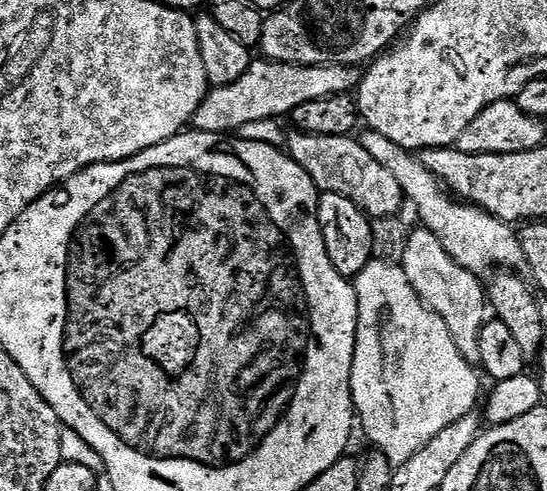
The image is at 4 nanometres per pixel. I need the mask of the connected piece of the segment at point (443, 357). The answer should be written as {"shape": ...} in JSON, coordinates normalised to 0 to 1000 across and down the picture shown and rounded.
{"shape":[[[684,525],[654,562],[644,564],[642,576],[653,601],[653,686],[649,688],[649,721],[642,754],[642,796],[645,796],[649,847],[656,857],[658,878],[660,872],[667,878],[669,892],[682,902],[680,910],[702,925],[724,949],[744,941],[744,933],[751,933],[751,925],[759,925],[759,916],[781,908],[781,900],[788,900],[788,892],[795,892],[795,884],[803,884],[803,876],[817,876],[817,868],[824,868],[824,859],[846,851],[856,839],[867,837],[874,829],[876,809],[881,804],[881,768],[859,735],[843,727],[839,713],[832,707],[832,697],[824,697],[824,680],[817,680],[817,664],[810,664],[810,648],[803,648],[803,640],[790,635],[770,613],[766,599],[759,599],[751,574],[744,574],[744,558],[735,550],[731,536]]]}

